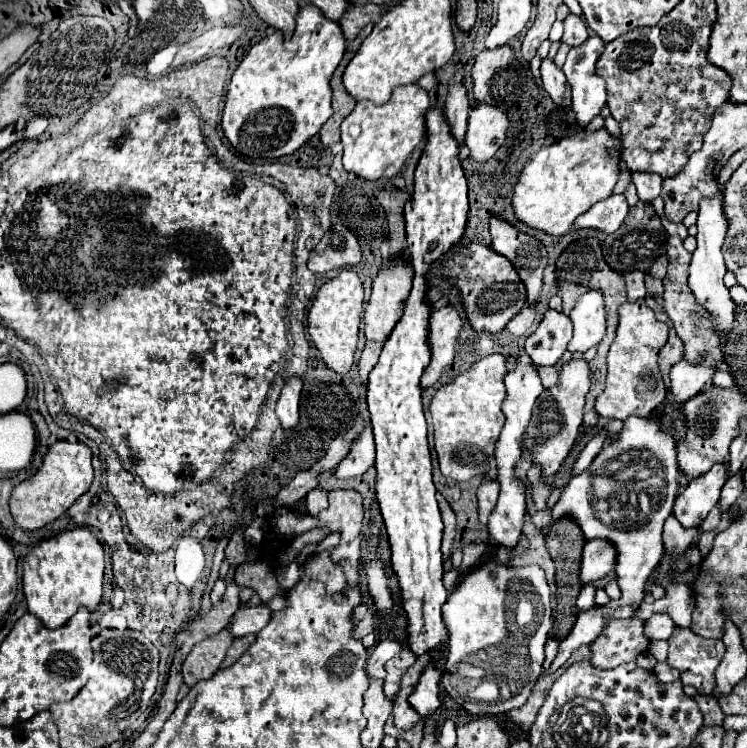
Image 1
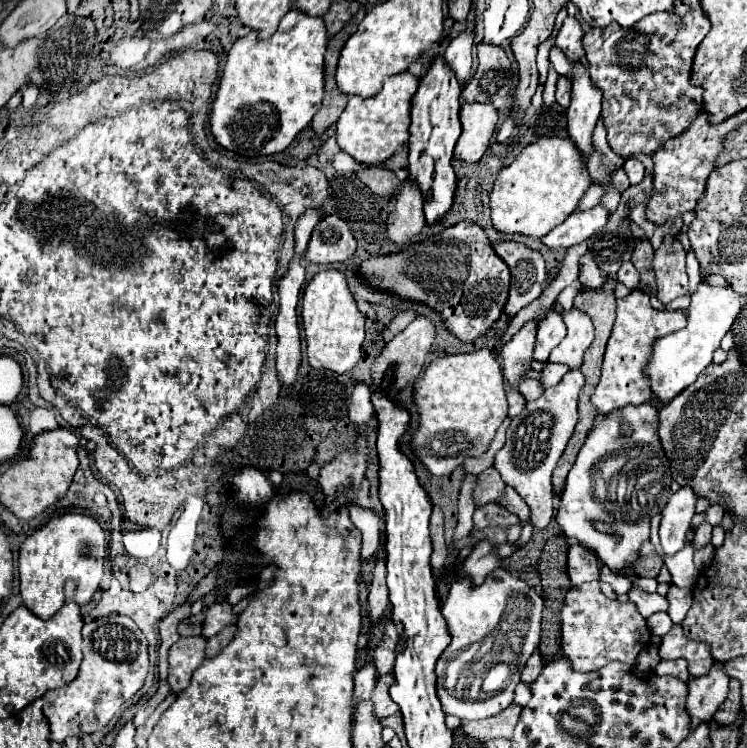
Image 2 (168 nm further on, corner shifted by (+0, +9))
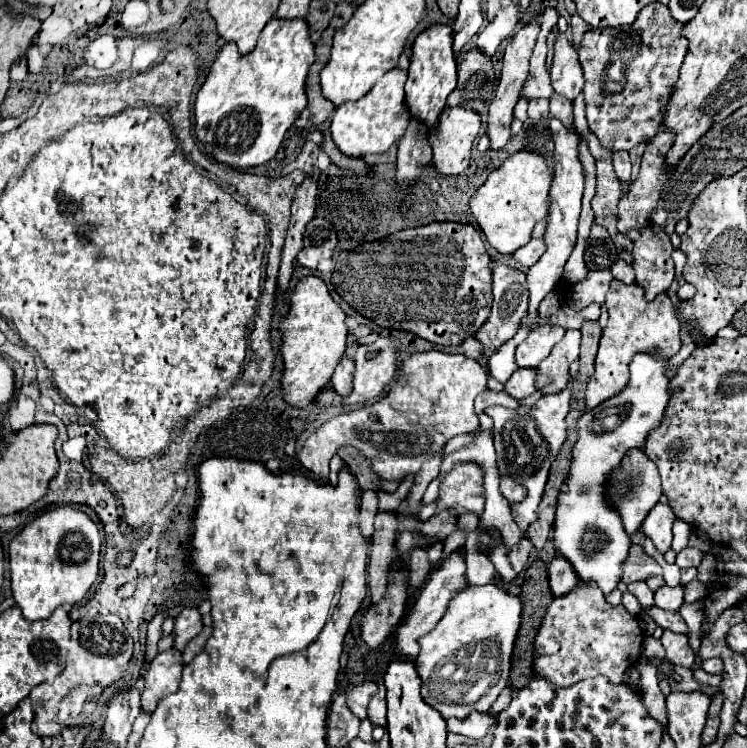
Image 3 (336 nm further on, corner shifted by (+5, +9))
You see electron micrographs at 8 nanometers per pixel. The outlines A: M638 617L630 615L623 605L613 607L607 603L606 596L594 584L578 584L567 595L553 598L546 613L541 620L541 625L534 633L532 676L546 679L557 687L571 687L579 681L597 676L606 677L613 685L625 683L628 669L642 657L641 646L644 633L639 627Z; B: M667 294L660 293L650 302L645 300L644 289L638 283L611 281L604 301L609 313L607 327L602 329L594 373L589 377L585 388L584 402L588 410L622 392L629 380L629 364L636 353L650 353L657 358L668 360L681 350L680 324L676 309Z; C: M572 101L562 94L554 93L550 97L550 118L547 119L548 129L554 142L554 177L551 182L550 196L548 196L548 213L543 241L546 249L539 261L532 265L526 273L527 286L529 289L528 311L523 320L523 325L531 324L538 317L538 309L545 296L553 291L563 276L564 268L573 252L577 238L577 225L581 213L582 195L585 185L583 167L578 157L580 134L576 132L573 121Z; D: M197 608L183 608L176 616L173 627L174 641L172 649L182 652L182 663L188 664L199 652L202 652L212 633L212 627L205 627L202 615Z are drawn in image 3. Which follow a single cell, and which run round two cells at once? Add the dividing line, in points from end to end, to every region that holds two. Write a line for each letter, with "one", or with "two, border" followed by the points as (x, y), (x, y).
A: one
B: one
C: two, border (550, 118), (555, 117), (570, 129), (574, 129)
D: two, border (204, 626), (185, 645), (182, 651)

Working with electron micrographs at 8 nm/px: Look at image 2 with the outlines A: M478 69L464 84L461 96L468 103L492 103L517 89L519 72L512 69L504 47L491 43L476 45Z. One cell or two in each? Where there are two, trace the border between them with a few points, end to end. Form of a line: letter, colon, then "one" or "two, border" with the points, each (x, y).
A: one

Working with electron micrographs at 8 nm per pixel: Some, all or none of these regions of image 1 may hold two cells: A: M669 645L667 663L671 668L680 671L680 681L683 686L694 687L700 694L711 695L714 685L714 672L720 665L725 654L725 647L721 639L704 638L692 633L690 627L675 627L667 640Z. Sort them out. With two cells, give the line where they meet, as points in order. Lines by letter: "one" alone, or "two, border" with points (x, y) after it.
A: one

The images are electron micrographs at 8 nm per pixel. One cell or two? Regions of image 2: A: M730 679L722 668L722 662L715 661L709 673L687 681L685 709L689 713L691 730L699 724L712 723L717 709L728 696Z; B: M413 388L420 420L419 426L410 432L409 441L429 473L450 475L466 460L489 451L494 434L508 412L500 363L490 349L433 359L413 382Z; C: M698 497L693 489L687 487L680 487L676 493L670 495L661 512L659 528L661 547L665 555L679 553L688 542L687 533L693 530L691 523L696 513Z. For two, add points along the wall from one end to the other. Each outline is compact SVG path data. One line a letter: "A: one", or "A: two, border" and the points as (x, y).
A: one
B: one
C: one

